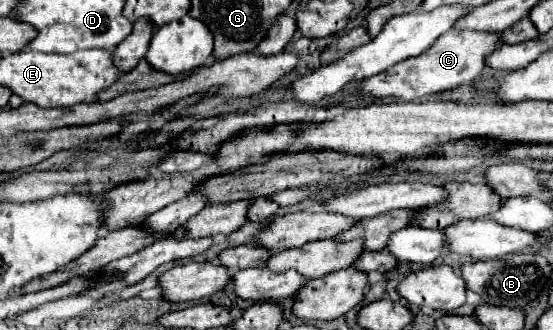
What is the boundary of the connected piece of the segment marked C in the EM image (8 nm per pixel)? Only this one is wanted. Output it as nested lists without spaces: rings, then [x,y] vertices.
[[[450,29],[422,55],[410,57],[388,71],[364,79],[362,93],[374,97],[402,97],[404,101],[426,101],[446,89],[472,83],[476,77],[480,77],[486,67],[488,55],[500,49],[500,45],[502,33],[476,33],[468,29],[464,33],[456,33],[454,29]]]

